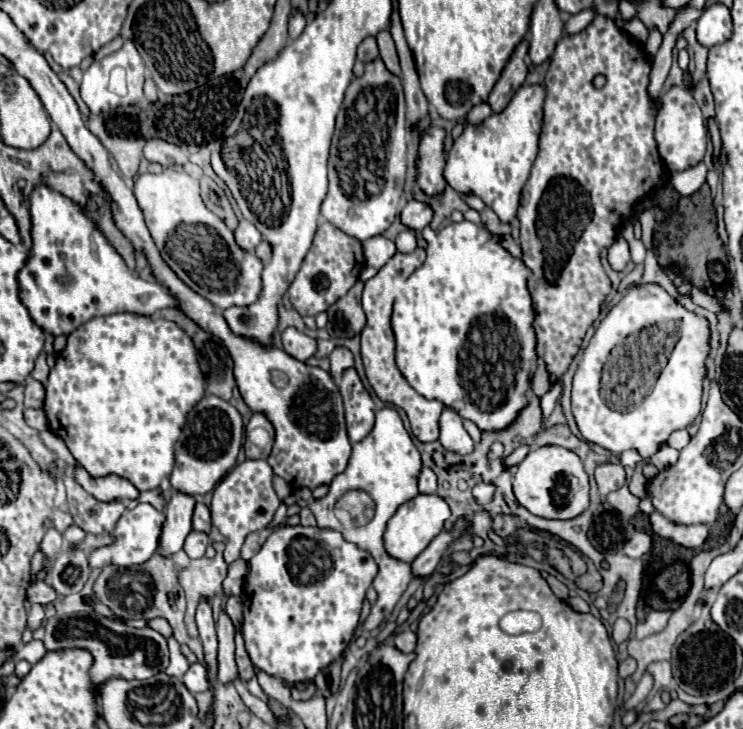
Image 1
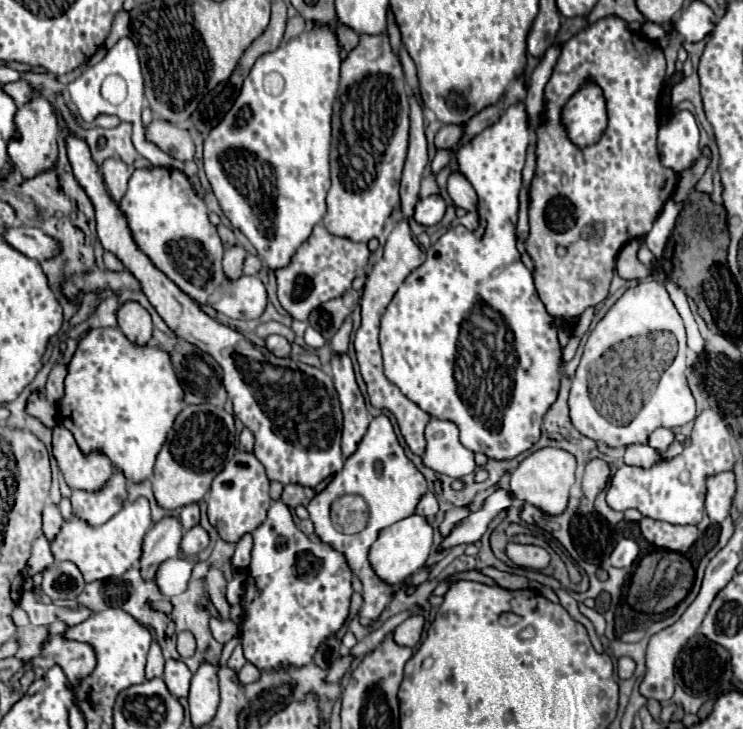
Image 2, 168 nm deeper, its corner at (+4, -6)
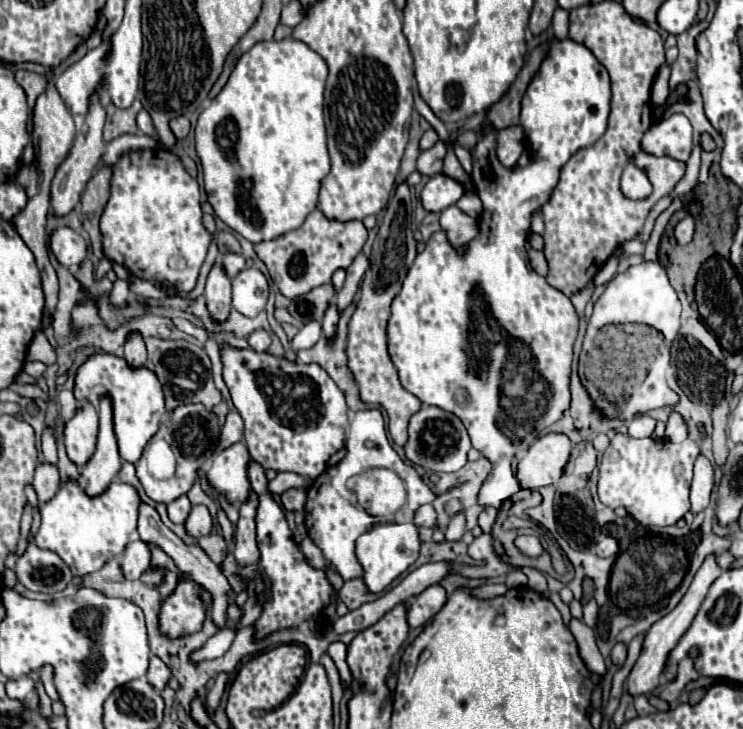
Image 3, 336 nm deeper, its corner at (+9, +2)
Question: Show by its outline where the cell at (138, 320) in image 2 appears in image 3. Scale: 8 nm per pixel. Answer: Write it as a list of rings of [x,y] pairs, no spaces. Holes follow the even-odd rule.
[[[129,332],[125,346],[123,346],[123,358],[131,362],[131,366],[141,366],[147,360],[147,350],[145,350],[145,340],[139,332]]]

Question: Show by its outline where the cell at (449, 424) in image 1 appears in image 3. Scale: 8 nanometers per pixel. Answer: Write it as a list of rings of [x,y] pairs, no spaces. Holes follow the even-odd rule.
[[[423,404],[421,410],[409,422],[409,442],[405,444],[405,456],[431,472],[457,472],[467,464],[467,452],[471,442],[467,438],[465,426],[455,418],[455,414],[445,412],[437,406]]]

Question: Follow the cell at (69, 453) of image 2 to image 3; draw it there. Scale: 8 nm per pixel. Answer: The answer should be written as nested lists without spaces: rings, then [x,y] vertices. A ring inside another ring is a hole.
[[[93,404],[81,406],[71,420],[65,422],[63,440],[67,448],[67,456],[77,468],[83,468],[89,458],[95,454],[99,434],[99,416]]]

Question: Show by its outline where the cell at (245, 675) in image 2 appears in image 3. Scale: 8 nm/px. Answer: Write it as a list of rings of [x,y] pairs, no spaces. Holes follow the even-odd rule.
[[[221,672],[221,674],[215,678],[215,684],[213,684],[213,688],[209,690],[209,694],[207,694],[207,704],[211,706],[211,710],[215,710],[215,708],[217,708],[217,704],[219,704],[219,700],[221,700],[221,696],[223,696],[223,690],[225,690],[227,680],[229,680],[229,676],[227,676],[225,672]]]

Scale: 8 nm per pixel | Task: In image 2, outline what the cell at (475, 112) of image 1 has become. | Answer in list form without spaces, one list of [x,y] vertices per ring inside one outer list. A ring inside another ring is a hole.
[[[448,124],[448,126],[442,126],[436,134],[436,148],[438,150],[448,150],[448,148],[454,148],[458,144],[458,140],[462,138],[462,126],[454,126],[454,124]]]

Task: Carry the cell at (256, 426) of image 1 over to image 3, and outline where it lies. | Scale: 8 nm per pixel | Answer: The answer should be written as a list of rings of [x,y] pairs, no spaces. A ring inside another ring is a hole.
[[[233,410],[227,414],[227,422],[221,430],[221,438],[219,438],[219,450],[225,450],[229,448],[231,444],[235,442],[241,442],[243,440],[243,420],[241,416]]]

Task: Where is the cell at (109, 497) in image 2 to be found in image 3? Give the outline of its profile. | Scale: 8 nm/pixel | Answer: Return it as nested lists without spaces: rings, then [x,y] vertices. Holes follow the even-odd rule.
[[[101,398],[97,412],[99,412],[97,450],[91,456],[91,462],[87,462],[87,466],[81,468],[81,474],[77,480],[79,488],[91,498],[97,498],[103,492],[107,492],[107,488],[111,486],[111,482],[117,478],[121,470],[117,438],[111,426],[111,402],[107,402],[107,398]]]

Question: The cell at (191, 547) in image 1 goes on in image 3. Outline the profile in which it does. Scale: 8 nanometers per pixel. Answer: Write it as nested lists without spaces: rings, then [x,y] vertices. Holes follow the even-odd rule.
[[[193,506],[193,510],[189,512],[189,518],[185,522],[185,530],[193,538],[207,536],[211,532],[211,514],[209,514],[209,510],[205,506]]]

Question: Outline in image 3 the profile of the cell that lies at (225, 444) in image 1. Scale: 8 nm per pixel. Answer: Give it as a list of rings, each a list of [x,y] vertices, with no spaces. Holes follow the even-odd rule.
[[[181,404],[175,410],[171,410],[167,420],[161,424],[159,432],[151,438],[151,442],[167,440],[171,444],[171,448],[177,454],[177,470],[171,478],[157,480],[147,472],[147,462],[145,462],[145,456],[143,456],[137,462],[137,476],[139,476],[147,496],[155,502],[169,504],[169,502],[177,500],[179,496],[187,494],[191,490],[191,486],[197,482],[199,470],[203,470],[205,464],[209,464],[219,454],[219,450],[217,450],[219,434],[221,434],[221,422],[219,422],[217,414],[213,410],[207,410],[203,404]]]

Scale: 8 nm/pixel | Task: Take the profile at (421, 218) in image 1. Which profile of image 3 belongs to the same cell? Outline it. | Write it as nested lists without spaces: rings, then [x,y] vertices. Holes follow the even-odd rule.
[[[437,174],[429,178],[421,192],[421,204],[427,212],[441,212],[455,204],[463,196],[463,186],[445,174]]]

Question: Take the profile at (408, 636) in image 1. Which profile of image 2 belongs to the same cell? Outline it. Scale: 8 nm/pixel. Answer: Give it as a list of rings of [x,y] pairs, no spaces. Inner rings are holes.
[[[414,614],[394,630],[394,640],[400,646],[416,646],[422,636],[422,630],[424,630],[424,616]]]

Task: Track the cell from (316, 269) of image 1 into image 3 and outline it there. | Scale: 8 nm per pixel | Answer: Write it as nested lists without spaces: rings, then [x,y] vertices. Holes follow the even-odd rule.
[[[313,210],[299,230],[287,232],[271,242],[255,244],[257,256],[265,262],[273,284],[279,292],[293,300],[307,294],[309,290],[331,282],[331,276],[339,268],[349,268],[351,262],[361,254],[361,248],[367,240],[367,228],[359,220],[335,222],[327,220],[321,210]]]

